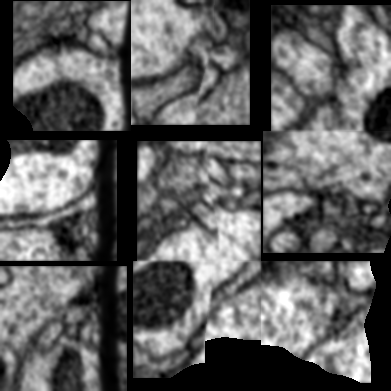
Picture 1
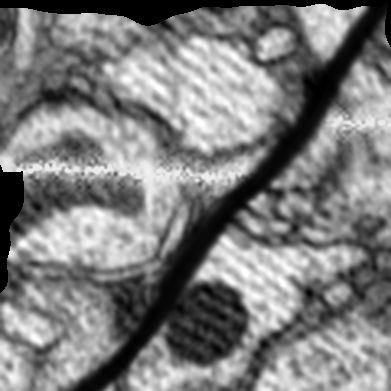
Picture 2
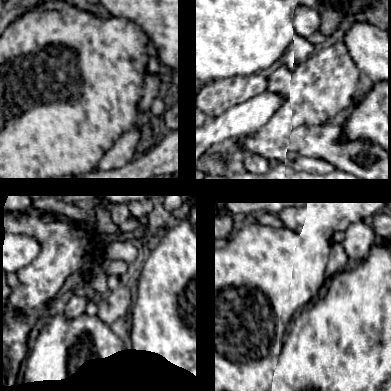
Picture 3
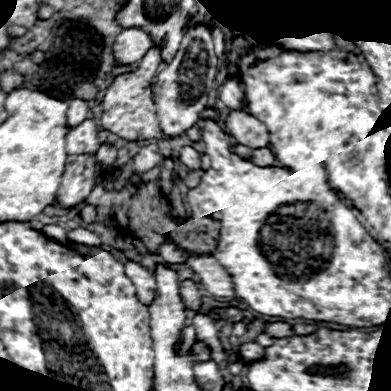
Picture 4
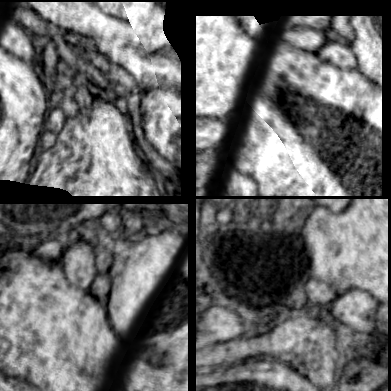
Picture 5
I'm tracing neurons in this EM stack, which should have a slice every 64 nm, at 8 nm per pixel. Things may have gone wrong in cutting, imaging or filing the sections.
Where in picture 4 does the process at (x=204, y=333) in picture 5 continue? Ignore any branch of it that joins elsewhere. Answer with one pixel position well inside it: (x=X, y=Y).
(x=130, y=46)

